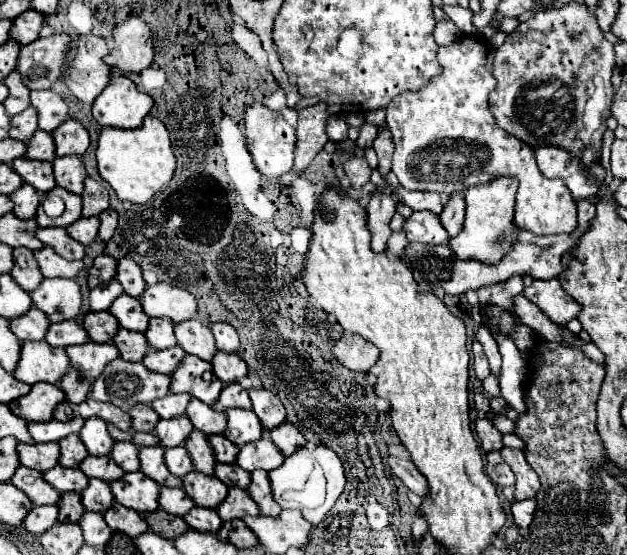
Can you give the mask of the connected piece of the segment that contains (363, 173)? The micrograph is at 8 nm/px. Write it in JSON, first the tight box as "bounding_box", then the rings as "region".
{"bounding_box":[344,157,372,187],"region":[[[350,157],[344,163],[344,171],[350,177],[352,187],[366,185],[370,181],[370,175],[372,175],[372,167],[368,165],[368,161],[364,157]]]}

